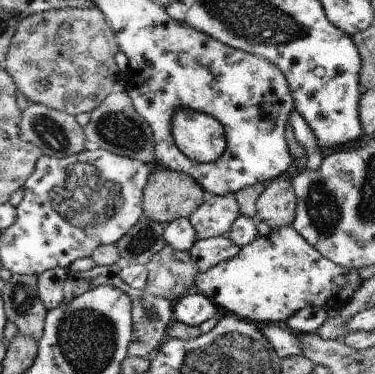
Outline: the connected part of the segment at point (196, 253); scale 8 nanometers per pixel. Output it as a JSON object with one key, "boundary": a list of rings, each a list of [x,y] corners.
{"boundary":[[[223,235],[210,239],[197,239],[188,251],[199,272],[207,272],[217,264],[237,256],[240,248],[237,244],[233,244],[229,237]]]}

